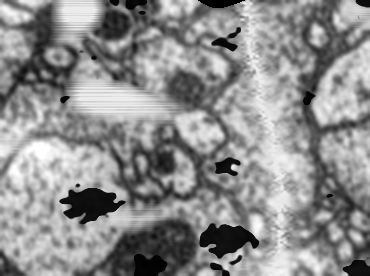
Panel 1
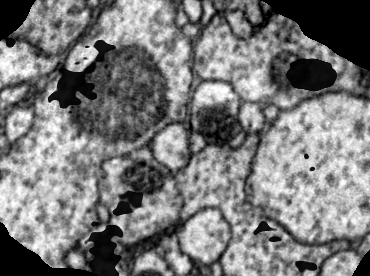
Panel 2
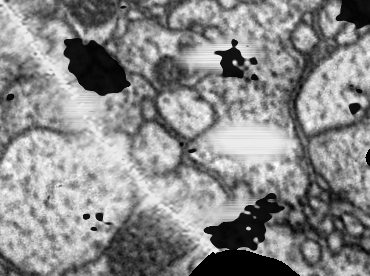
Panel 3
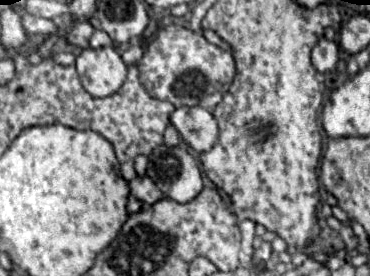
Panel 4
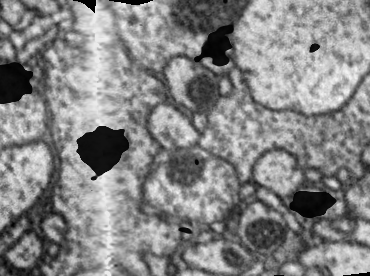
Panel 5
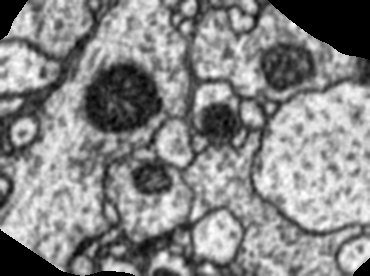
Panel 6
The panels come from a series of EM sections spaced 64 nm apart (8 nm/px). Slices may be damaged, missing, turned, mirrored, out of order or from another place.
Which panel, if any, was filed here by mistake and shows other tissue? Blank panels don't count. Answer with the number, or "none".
none

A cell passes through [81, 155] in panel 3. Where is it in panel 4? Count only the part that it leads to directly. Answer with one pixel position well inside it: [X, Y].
[54, 201]

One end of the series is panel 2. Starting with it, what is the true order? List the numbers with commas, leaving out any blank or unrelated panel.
2, 6, 4, 5, 1, 3

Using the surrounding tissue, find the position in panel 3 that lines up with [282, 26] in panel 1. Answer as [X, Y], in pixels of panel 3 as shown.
[269, 27]

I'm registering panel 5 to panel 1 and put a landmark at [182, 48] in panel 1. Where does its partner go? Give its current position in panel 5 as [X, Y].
[191, 211]

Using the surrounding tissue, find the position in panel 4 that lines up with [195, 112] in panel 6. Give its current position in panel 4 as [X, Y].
[191, 165]

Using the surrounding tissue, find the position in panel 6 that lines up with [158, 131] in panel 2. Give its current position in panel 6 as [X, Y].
[163, 130]

